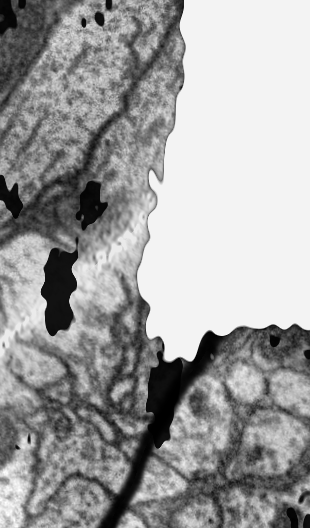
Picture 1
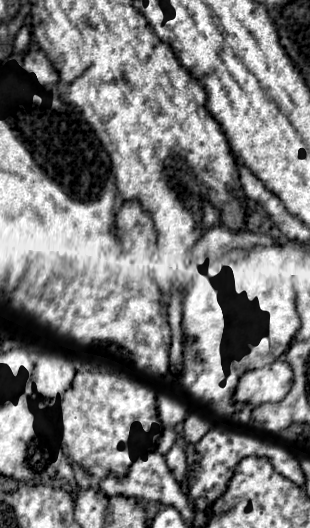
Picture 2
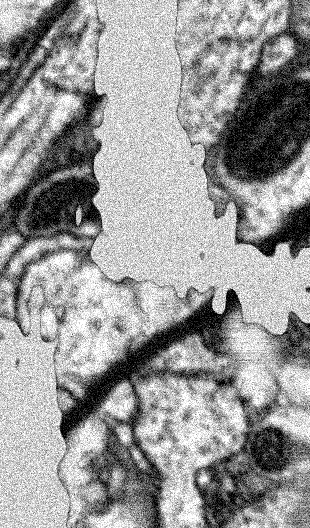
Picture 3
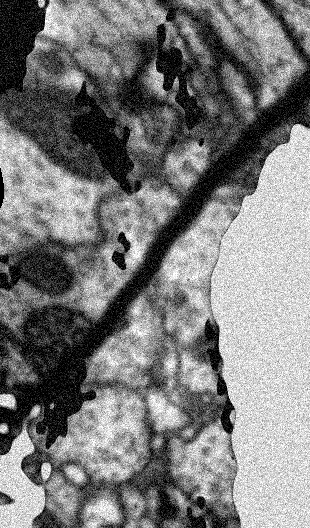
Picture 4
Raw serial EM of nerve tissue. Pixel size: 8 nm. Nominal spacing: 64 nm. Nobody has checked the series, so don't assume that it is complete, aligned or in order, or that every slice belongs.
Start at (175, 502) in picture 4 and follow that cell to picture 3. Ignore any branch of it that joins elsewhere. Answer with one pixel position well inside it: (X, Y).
(95, 492)

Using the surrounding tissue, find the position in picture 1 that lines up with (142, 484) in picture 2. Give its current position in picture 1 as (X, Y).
(158, 486)

